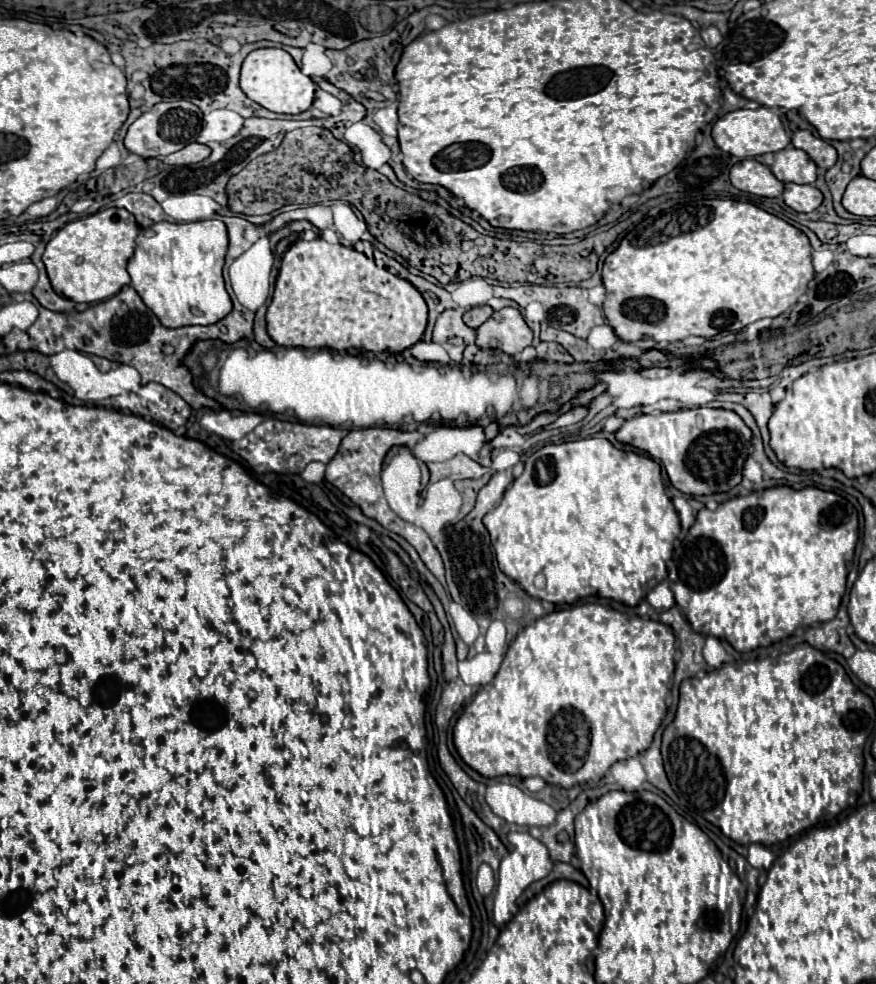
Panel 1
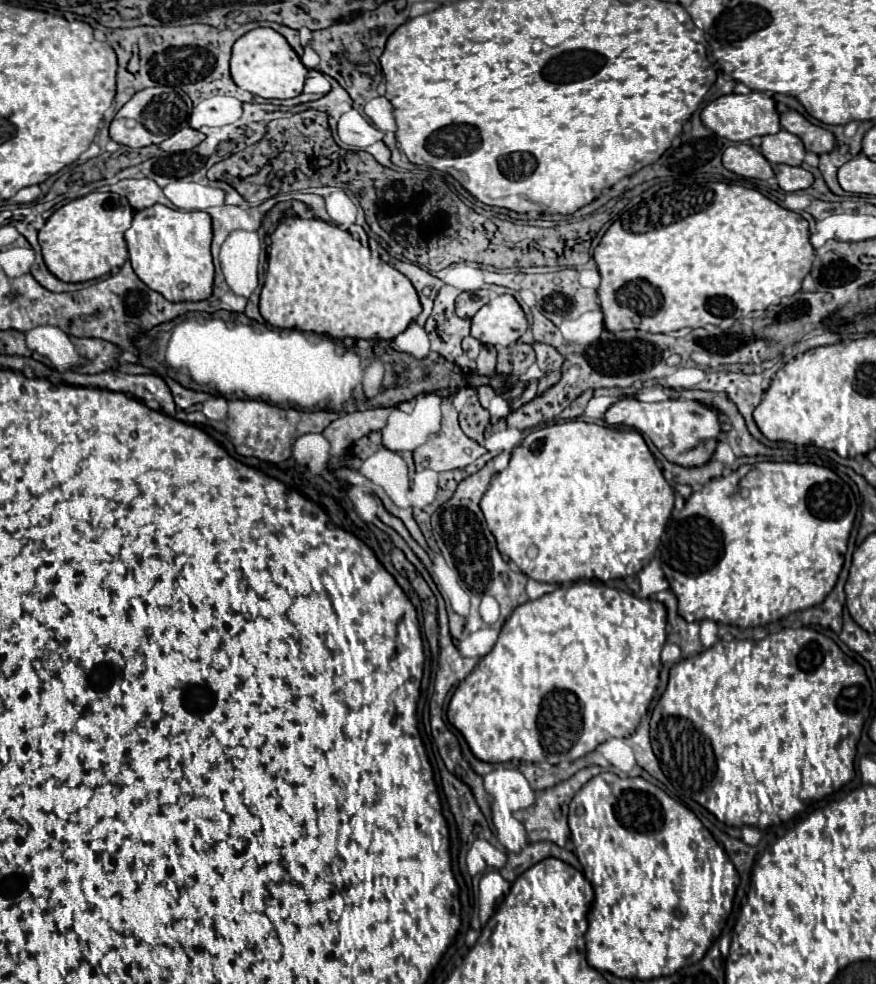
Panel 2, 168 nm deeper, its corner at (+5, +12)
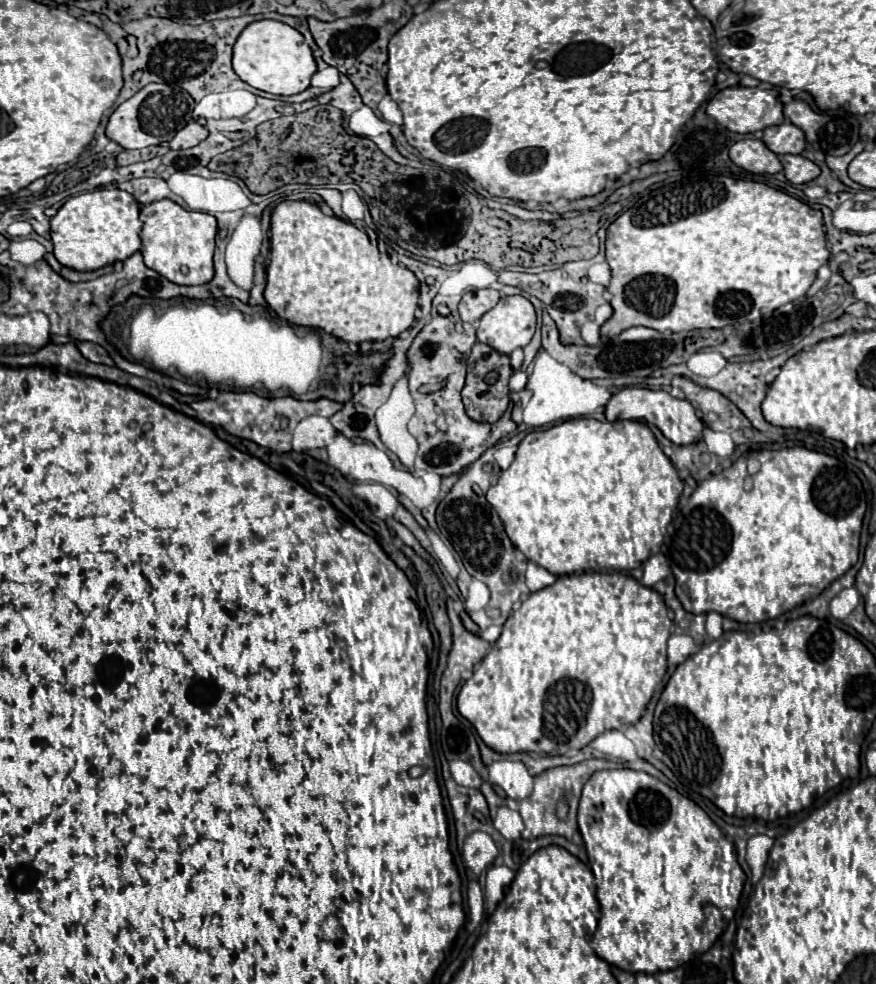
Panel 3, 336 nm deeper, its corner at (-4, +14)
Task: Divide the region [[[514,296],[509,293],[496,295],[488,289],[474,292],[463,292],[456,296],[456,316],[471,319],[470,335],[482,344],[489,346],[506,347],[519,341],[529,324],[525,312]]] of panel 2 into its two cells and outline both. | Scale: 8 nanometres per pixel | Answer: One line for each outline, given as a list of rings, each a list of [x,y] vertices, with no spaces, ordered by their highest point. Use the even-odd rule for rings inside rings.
[[[486,288],[474,292],[459,293],[456,296],[456,316],[472,318],[478,310],[491,301],[494,295]]]
[[[509,293],[494,295],[488,304],[485,304],[471,319],[470,335],[482,344],[489,346],[506,347],[514,345],[519,341],[521,335],[527,330],[529,324],[525,312],[521,309],[520,304],[514,296]]]

